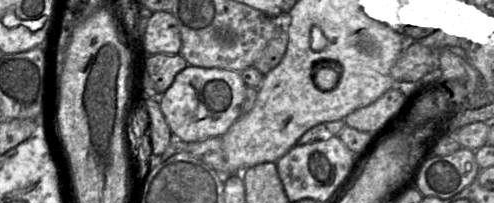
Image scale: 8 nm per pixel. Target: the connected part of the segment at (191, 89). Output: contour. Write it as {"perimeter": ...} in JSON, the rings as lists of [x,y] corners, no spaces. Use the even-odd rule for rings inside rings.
{"perimeter":[[[187,66],[160,96],[160,107],[172,134],[184,142],[222,136],[242,115],[246,84],[240,72],[211,67]]]}

